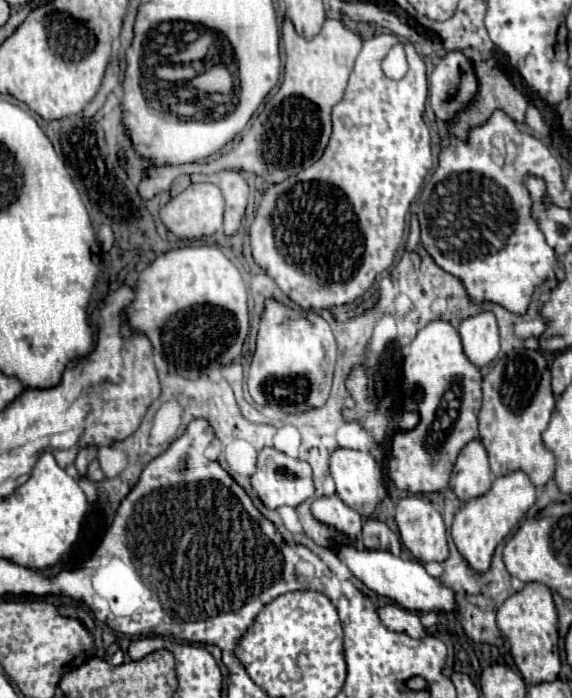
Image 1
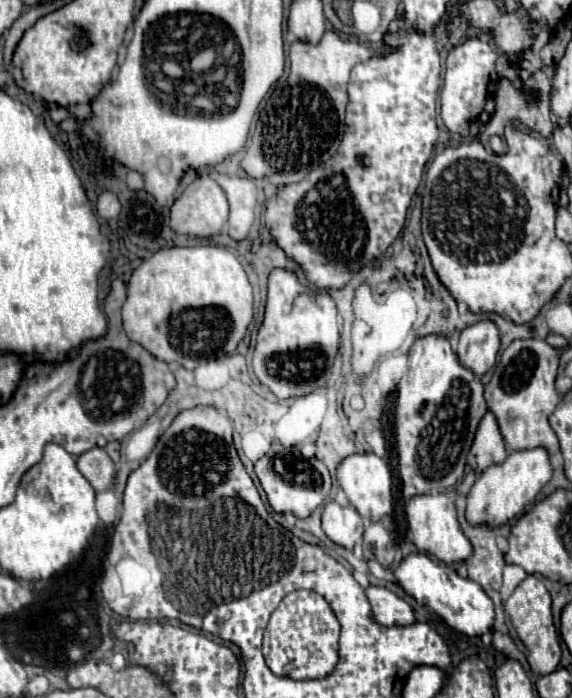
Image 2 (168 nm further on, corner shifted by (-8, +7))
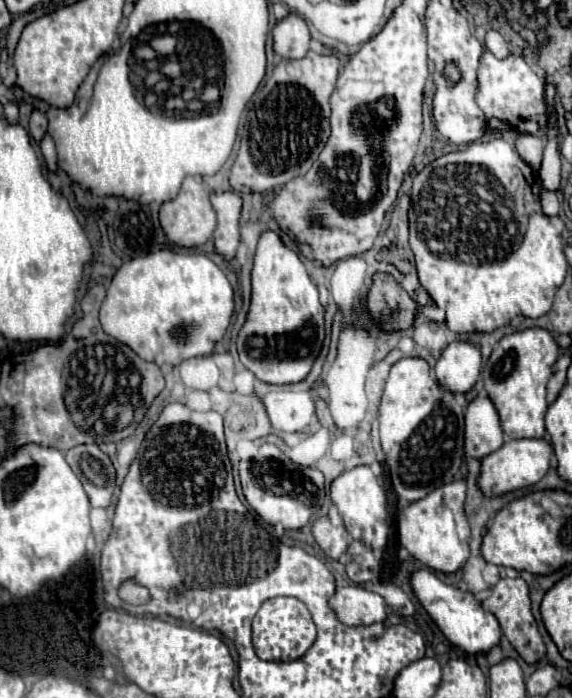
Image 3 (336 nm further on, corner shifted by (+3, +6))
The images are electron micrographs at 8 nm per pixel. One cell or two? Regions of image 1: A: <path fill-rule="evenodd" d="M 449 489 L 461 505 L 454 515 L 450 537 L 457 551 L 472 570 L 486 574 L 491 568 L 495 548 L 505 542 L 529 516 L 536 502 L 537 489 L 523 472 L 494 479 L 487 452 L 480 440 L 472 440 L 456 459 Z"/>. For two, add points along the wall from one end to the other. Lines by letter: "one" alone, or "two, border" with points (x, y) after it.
A: two, border (494, 479), (491, 482), (490, 488), (483, 495), (474, 497), (461, 504)

